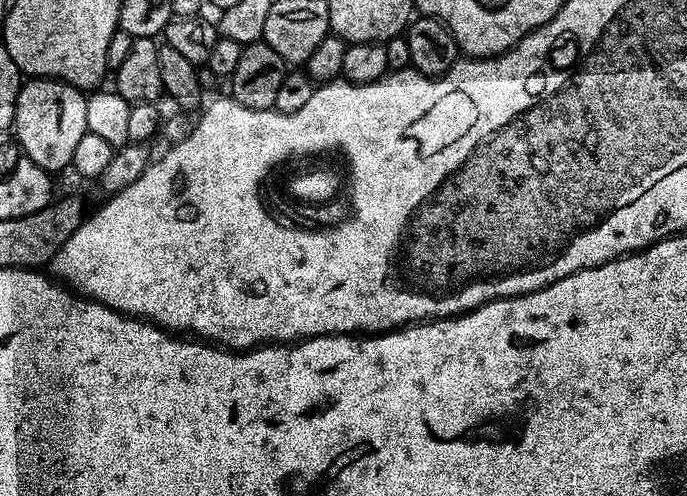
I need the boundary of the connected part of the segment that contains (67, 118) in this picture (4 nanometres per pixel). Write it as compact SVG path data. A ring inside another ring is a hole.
M32 78L21 87L16 99L16 122L14 139L19 151L30 162L55 174L60 168L72 163L74 149L82 134L88 132L86 126L86 102L88 96L81 89L62 80Z

